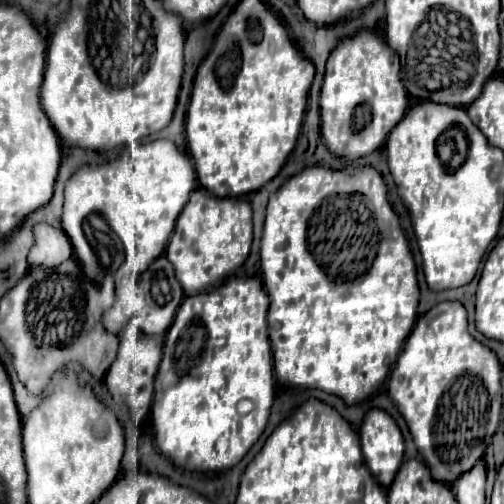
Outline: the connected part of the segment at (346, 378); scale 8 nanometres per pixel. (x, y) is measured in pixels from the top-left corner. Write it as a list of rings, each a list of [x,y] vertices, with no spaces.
[[[310,166],[304,168],[300,174],[292,176],[288,182],[284,182],[268,202],[266,210],[266,224],[264,224],[264,236],[262,236],[262,248],[260,248],[260,268],[262,268],[262,280],[264,288],[268,290],[270,298],[270,310],[268,310],[268,334],[270,344],[274,352],[274,372],[282,386],[288,388],[310,388],[310,390],[324,390],[326,394],[334,394],[344,400],[346,406],[360,404],[366,398],[370,398],[382,382],[388,378],[390,370],[396,364],[396,358],[404,346],[404,340],[412,332],[412,326],[416,322],[416,308],[418,308],[418,282],[416,282],[416,266],[412,252],[408,248],[408,242],[404,238],[404,232],[400,228],[398,216],[392,210],[390,202],[386,200],[386,182],[374,168],[364,168],[362,172],[334,172],[324,166]]]

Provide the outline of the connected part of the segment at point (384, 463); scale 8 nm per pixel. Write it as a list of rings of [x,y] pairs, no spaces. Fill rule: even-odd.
[[[370,410],[360,426],[360,444],[372,476],[388,488],[404,460],[404,438],[396,422],[382,410]]]

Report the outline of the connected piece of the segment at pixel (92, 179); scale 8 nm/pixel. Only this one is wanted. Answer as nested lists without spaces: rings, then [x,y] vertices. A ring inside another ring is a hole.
[[[154,140],[148,144],[132,146],[132,154],[124,152],[118,160],[110,160],[102,166],[82,166],[66,184],[64,190],[64,214],[62,214],[62,228],[72,240],[74,252],[78,262],[82,264],[84,274],[88,280],[100,284],[105,276],[105,269],[89,244],[82,222],[88,214],[98,212],[108,220],[108,226],[120,236],[124,244],[125,261],[115,273],[115,300],[118,316],[116,328],[134,326],[140,330],[140,322],[148,312],[148,291],[137,289],[136,283],[144,268],[152,264],[162,252],[174,232],[176,218],[180,216],[184,204],[190,198],[190,192],[196,190],[196,172],[192,160],[182,154],[170,140]],[[138,304],[138,310],[128,312],[126,308]],[[122,308],[122,310],[120,310]],[[122,312],[122,314],[120,314]]]

